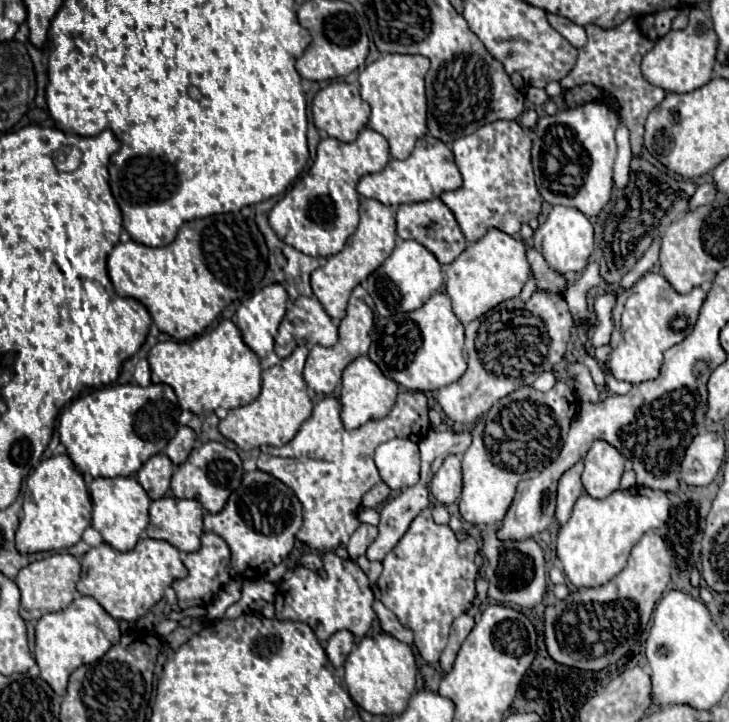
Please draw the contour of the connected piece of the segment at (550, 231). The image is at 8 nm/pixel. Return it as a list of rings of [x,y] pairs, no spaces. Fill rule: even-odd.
[[[554,206],[546,222],[534,232],[534,246],[538,252],[542,252],[546,262],[552,268],[560,270],[562,274],[582,272],[594,250],[594,228],[580,210],[566,208],[566,206]]]

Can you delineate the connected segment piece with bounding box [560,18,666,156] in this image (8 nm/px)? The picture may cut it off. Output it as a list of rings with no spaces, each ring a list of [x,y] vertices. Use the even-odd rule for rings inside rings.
[[[628,18],[624,24],[620,24],[618,28],[612,28],[612,30],[602,30],[598,26],[588,25],[587,36],[588,44],[578,50],[578,62],[574,64],[570,74],[560,80],[560,86],[570,88],[570,86],[580,86],[580,84],[594,84],[594,86],[602,88],[604,92],[608,92],[608,96],[600,98],[598,102],[608,104],[612,110],[618,112],[620,120],[630,130],[632,152],[636,156],[642,156],[644,120],[646,120],[648,112],[652,108],[656,108],[666,96],[666,92],[662,88],[652,86],[640,74],[640,62],[642,62],[644,54],[648,54],[648,50],[652,50],[654,42],[646,34],[642,34],[636,18]],[[612,100],[616,100],[618,106],[614,106]]]

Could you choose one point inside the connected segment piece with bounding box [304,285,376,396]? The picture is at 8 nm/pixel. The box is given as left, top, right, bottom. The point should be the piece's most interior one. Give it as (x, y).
(324, 367)

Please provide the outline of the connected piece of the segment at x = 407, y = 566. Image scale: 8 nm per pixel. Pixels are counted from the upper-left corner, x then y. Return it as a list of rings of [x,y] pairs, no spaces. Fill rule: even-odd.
[[[422,510],[400,542],[382,560],[384,570],[378,580],[382,604],[398,616],[402,626],[414,632],[414,644],[428,664],[438,664],[454,618],[472,606],[476,596],[474,580],[478,574],[474,566],[476,552],[478,546],[474,538],[458,542],[450,526],[436,524],[432,512]]]

